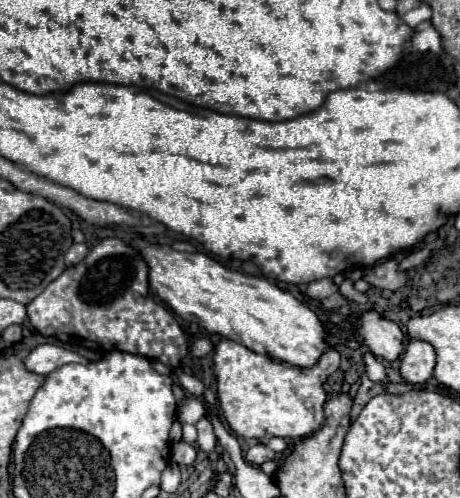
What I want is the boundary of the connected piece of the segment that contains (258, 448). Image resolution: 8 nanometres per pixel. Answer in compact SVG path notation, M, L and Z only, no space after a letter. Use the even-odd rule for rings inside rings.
M262 442L252 444L252 446L248 448L248 452L246 452L246 460L248 460L250 464L256 464L256 466L262 466L264 462L274 460L274 456L276 456L276 452L270 450L270 448L268 448L266 444L262 444Z

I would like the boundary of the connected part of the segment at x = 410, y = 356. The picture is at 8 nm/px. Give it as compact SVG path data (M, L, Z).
M410 338L406 354L402 356L402 378L410 384L422 384L426 382L436 366L436 352L430 342Z

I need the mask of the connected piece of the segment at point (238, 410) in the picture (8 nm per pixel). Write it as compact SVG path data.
M220 340L214 352L214 370L218 378L218 400L220 408L224 412L224 418L230 426L230 430L240 438L246 440L266 440L268 436L280 436L280 438L306 438L314 434L324 422L324 402L326 402L326 390L324 380L340 366L340 354L338 350L328 350L320 356L318 364L312 368L298 368L290 366L286 362L274 360L266 354L256 354L248 350L244 344L232 342L232 340Z

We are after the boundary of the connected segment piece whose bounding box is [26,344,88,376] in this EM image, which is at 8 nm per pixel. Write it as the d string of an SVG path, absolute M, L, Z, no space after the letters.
M40 344L26 358L26 368L32 370L32 372L36 372L36 374L46 376L46 374L54 372L56 368L60 368L60 366L64 366L68 362L88 362L88 360L84 356L72 352L72 350L62 348L62 346Z

